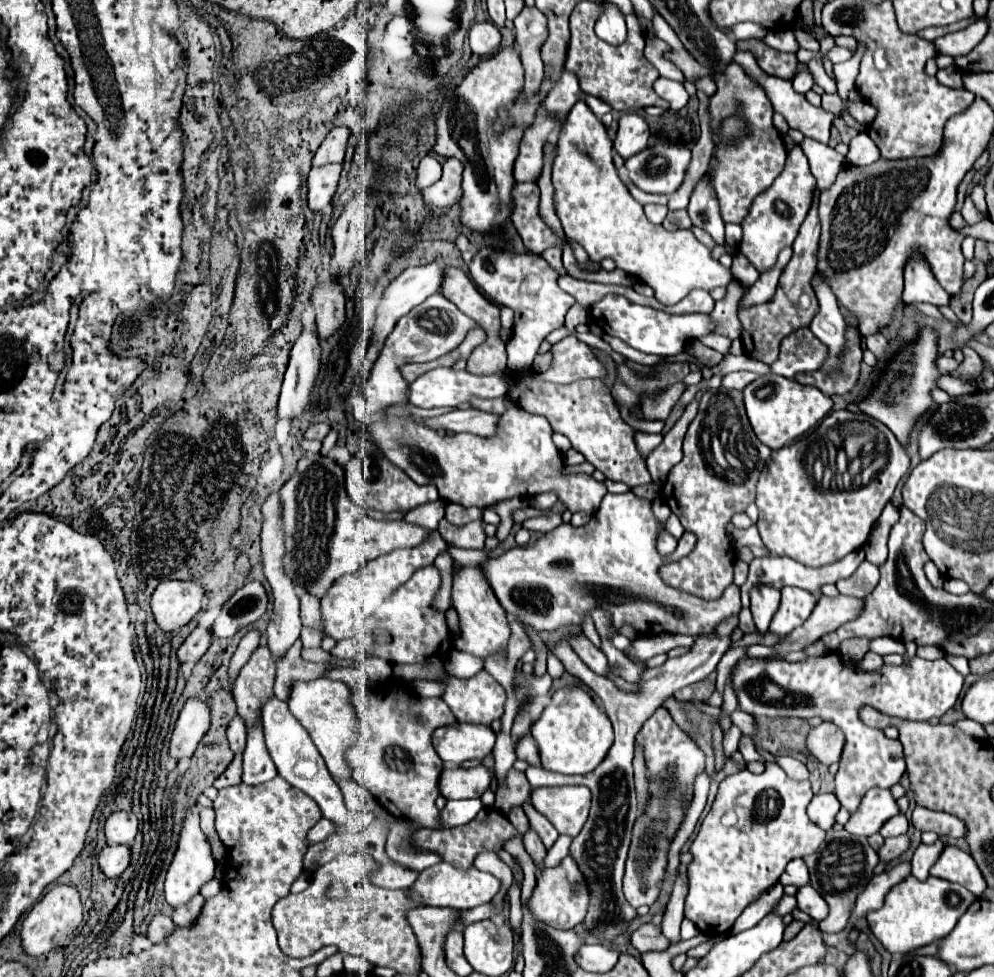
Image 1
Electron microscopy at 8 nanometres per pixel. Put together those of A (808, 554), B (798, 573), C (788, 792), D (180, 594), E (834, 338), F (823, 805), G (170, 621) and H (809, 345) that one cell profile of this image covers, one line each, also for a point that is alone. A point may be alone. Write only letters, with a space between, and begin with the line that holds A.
A
B
C
D G
E
F
H

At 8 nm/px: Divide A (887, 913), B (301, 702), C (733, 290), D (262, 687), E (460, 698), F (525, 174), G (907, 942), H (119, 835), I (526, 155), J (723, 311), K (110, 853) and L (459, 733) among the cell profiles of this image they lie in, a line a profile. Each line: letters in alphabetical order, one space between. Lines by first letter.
A G
B
C J
D
E
F I
H
K
L

